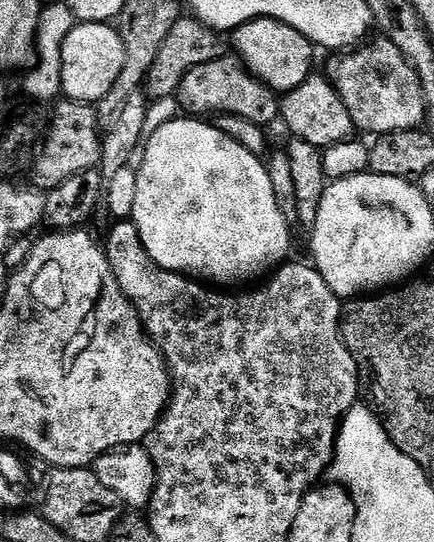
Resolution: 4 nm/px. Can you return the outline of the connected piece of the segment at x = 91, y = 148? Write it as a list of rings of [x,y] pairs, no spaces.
[[[62,99],[57,105],[57,113],[52,113],[51,123],[39,144],[33,164],[33,184],[37,190],[48,190],[59,186],[75,174],[96,169],[101,163],[101,142],[103,124],[94,105],[84,104],[78,100]]]

